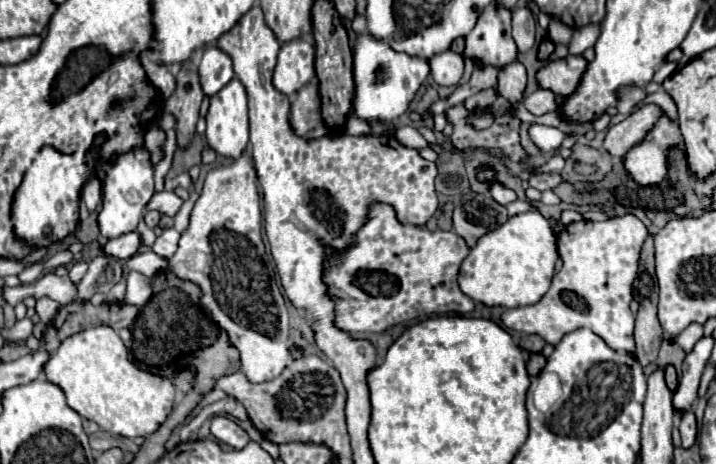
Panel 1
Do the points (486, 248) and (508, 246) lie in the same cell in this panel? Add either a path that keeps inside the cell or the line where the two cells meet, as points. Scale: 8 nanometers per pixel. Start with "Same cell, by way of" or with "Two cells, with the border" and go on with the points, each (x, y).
Same cell, by way of (496, 246)

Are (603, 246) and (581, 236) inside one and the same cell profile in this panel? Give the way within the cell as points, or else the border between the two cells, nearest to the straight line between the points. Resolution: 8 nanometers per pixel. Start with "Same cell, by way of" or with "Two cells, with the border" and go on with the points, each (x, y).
Same cell, by way of (592, 238)

